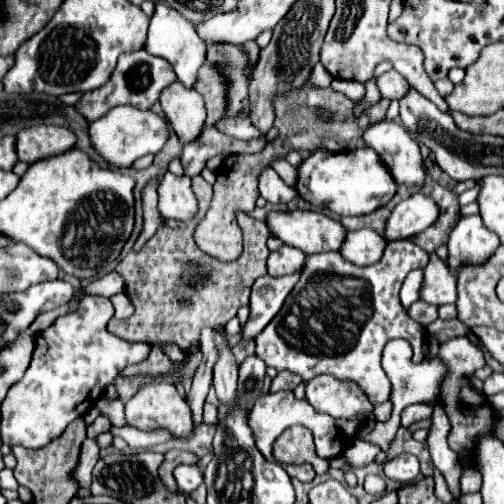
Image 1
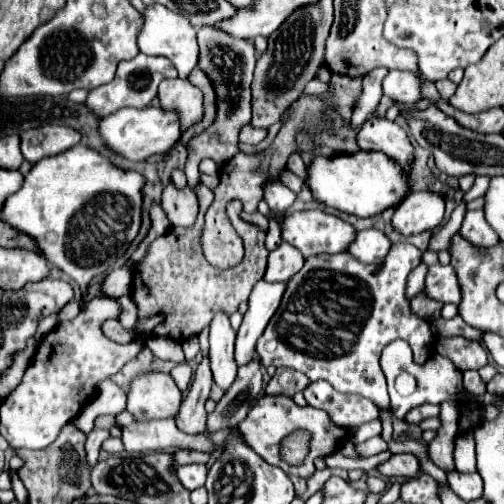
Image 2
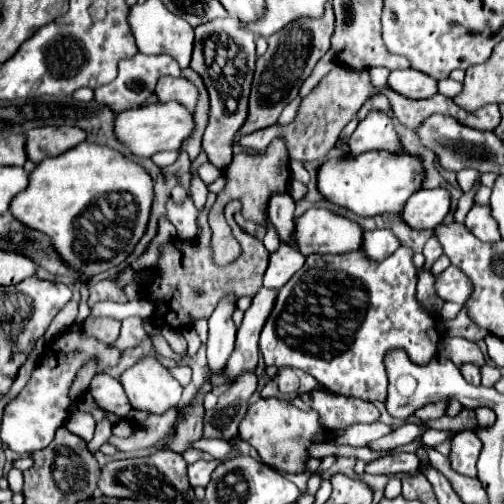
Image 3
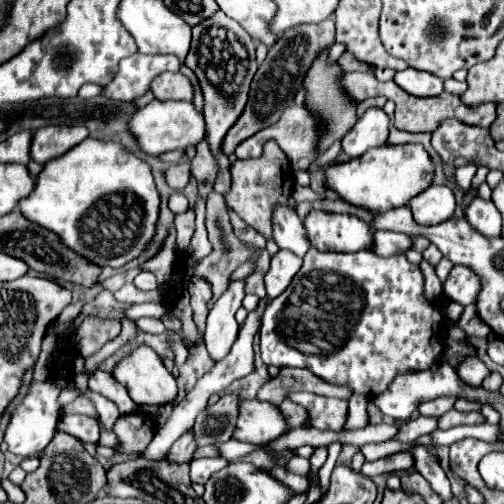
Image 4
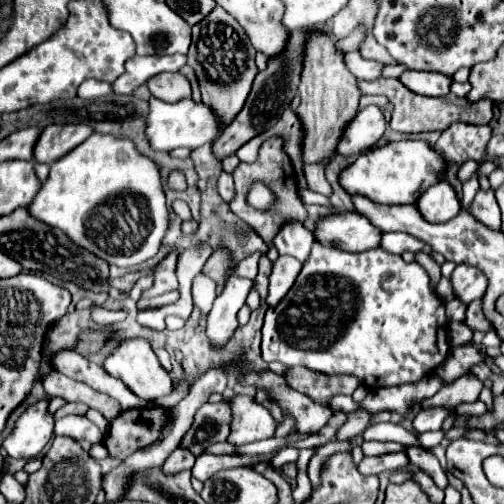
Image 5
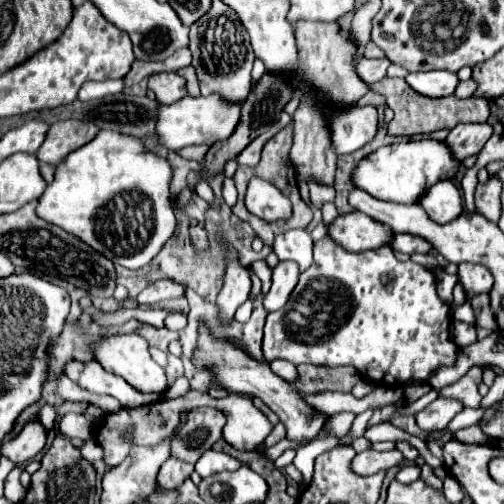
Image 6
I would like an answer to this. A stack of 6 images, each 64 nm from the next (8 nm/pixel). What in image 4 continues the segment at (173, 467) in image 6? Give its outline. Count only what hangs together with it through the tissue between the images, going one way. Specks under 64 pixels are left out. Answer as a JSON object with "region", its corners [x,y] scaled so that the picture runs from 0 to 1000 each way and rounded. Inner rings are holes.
{"region":[[[377,853],[365,865],[357,865],[357,873],[349,873],[349,881],[337,889],[333,913],[341,913],[345,921],[377,921],[385,913],[385,893],[389,893],[389,877]]]}

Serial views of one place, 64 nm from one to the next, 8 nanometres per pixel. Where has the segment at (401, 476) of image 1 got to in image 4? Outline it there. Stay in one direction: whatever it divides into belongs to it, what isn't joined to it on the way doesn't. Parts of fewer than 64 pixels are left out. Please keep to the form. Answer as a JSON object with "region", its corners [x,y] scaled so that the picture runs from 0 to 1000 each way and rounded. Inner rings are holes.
{"region":[[[790,897],[742,917],[722,917],[718,940],[730,948],[742,948],[750,940],[778,940],[778,937],[798,937],[798,933],[817,933],[821,929],[821,909],[813,897]]]}

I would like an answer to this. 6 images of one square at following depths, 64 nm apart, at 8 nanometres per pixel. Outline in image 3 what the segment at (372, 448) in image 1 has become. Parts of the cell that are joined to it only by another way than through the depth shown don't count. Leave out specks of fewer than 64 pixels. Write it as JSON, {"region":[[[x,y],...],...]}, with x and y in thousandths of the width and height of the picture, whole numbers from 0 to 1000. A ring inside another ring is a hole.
{"region":[[[806,837],[802,845],[786,849],[782,857],[774,857],[770,865],[746,873],[734,881],[734,889],[750,889],[750,893],[782,893],[790,885],[802,885],[802,881],[813,881],[817,873],[833,869],[841,857],[849,853],[849,845],[841,841],[821,841],[821,837]]]}

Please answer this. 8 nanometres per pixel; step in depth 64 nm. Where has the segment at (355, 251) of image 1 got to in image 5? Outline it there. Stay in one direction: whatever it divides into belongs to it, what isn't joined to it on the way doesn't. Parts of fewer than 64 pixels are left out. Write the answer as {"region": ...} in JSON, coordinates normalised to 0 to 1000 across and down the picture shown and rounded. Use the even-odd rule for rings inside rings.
{"region":[[[774,460],[758,468],[754,488],[778,504],[802,504],[802,500],[833,500],[841,492],[841,480],[802,460]]]}

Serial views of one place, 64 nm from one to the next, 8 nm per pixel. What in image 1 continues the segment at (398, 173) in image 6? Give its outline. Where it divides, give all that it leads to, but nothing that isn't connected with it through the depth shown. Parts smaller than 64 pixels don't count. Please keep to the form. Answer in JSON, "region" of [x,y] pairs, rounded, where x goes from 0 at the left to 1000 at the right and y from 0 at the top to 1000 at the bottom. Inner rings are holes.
{"region":[[[738,294],[671,306],[631,298],[591,333],[587,377],[619,409],[651,413],[679,429],[722,429],[770,405],[782,393],[790,365],[778,357],[778,345]]]}

